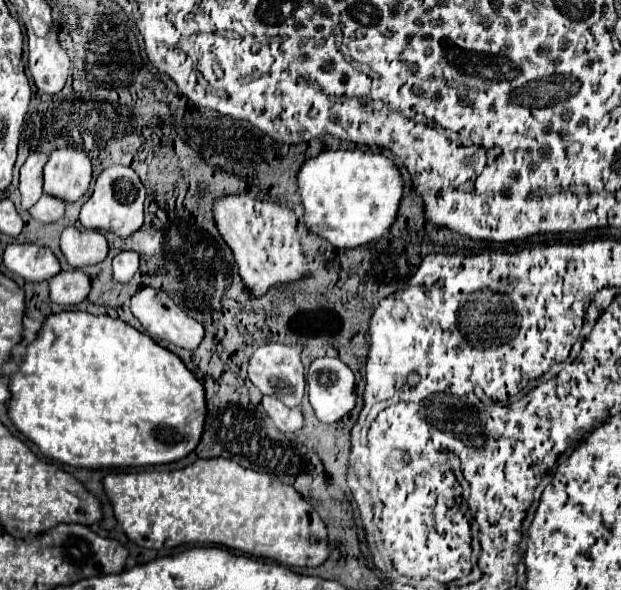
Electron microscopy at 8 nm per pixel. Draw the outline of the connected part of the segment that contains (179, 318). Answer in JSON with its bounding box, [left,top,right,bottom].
[131,287,203,349]

